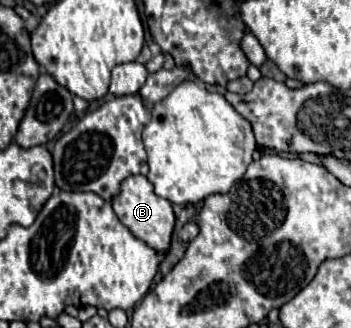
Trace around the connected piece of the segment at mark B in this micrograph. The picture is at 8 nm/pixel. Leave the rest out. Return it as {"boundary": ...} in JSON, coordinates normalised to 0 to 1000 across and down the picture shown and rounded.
{"boundary":[[[407,534],[368,540],[345,558],[345,588],[322,607],[322,643],[339,674],[402,735],[413,735],[430,759],[470,777],[487,759],[493,698],[499,698],[499,649],[476,607],[459,607],[436,588],[436,564]]]}

